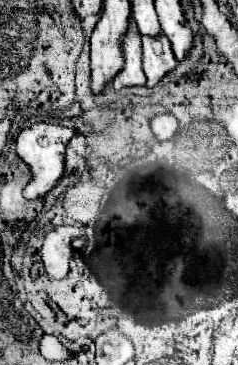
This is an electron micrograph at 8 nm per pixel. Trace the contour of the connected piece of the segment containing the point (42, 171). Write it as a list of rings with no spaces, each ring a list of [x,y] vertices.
[[[37,122],[17,136],[17,154],[21,160],[25,160],[33,172],[33,180],[27,184],[23,190],[25,198],[33,200],[39,196],[45,196],[63,176],[63,156],[65,156],[65,146],[73,138],[75,128],[67,128],[61,124],[51,124],[51,122]]]

